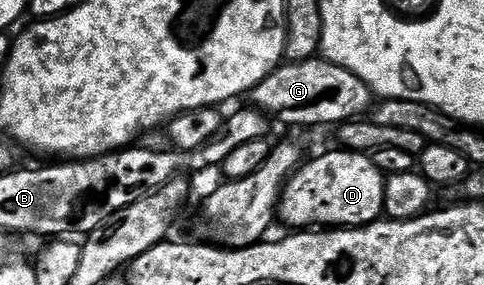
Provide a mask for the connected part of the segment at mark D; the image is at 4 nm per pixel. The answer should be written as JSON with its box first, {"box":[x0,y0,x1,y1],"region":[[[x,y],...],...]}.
{"box":[277,149,387,229],"region":[[[341,149],[330,151],[319,159],[303,162],[302,166],[286,180],[282,188],[282,197],[278,205],[277,214],[290,229],[310,229],[315,225],[325,225],[330,229],[344,227],[367,227],[370,223],[377,223],[383,218],[386,209],[386,180],[387,176],[375,165],[369,154]]]}

